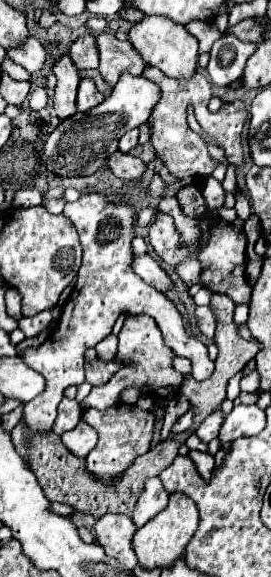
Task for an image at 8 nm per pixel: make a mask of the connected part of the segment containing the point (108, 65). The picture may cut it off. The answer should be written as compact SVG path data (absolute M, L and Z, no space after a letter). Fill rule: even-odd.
M99 34L97 46L99 46L99 56L101 56L99 72L109 84L115 84L121 72L139 76L141 70L145 68L143 58L137 54L131 42L119 42L113 34Z

